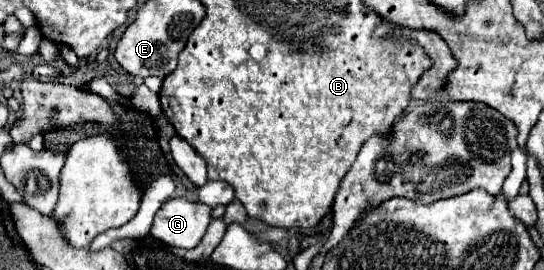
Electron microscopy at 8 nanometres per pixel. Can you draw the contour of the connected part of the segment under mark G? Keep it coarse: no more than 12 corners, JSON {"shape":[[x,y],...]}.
{"shape":[[172,199],[160,207],[150,235],[192,249],[210,223],[210,207]]}

